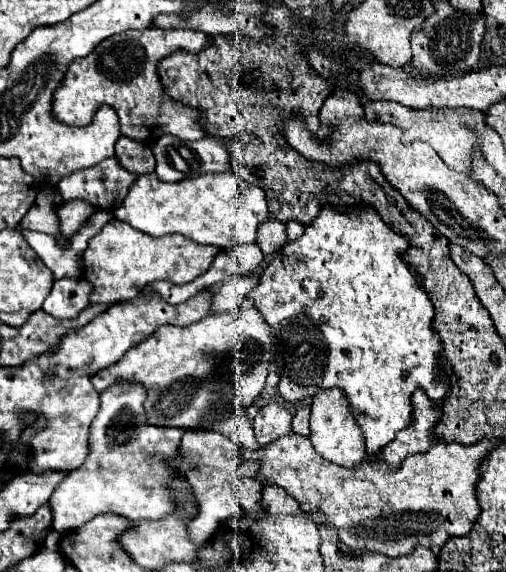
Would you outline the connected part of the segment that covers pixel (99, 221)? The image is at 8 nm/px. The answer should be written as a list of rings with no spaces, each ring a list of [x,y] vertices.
[[[100,210],[92,216],[90,224],[84,226],[78,234],[74,234],[74,238],[70,240],[70,246],[66,246],[66,250],[62,250],[62,246],[58,246],[58,242],[54,242],[54,238],[50,238],[50,234],[42,234],[42,232],[30,232],[30,230],[22,230],[22,234],[26,236],[28,244],[36,250],[36,254],[42,258],[42,262],[52,270],[54,278],[64,278],[64,276],[80,276],[82,272],[82,254],[88,246],[88,240],[92,236],[96,236],[104,224],[108,224],[112,220],[112,214],[108,210]]]

